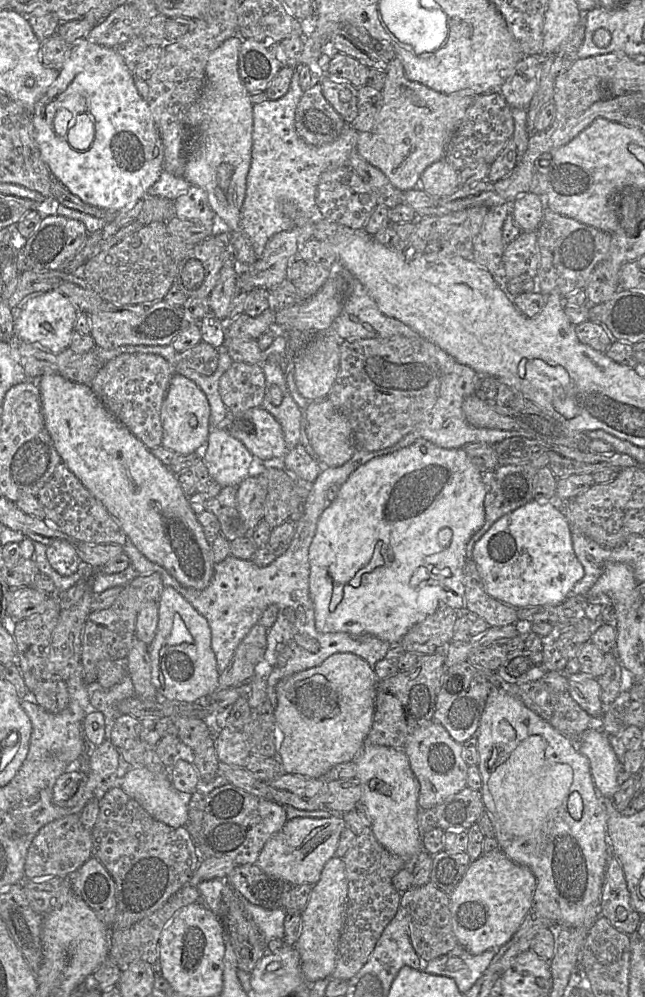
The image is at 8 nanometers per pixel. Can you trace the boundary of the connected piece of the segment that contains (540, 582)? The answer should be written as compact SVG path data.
M532 499L496 520L475 543L472 560L487 594L516 609L561 604L572 594L576 582L584 576L584 568L573 550L570 524L557 500L539 502Z

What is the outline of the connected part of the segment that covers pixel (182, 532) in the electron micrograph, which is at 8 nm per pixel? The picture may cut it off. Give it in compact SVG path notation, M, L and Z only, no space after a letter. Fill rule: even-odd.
M59 374L42 375L37 386L45 427L62 463L104 505L129 540L146 558L165 568L181 585L196 590L205 589L214 573L211 545L205 539L203 528L179 485L177 475L116 419L90 386L75 383Z

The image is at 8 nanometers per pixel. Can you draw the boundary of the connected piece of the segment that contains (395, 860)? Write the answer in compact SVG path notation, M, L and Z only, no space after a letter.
M371 827L356 836L342 860L348 886L347 903L331 978L348 981L366 964L383 930L400 907L401 893L394 888L392 879L405 868L406 862L386 850L375 838Z

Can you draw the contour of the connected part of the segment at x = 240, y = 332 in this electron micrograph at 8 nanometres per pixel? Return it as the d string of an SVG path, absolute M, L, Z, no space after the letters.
M270 308L256 317L242 313L225 324L225 340L234 338L257 340L272 325L276 325L275 316L276 312Z

